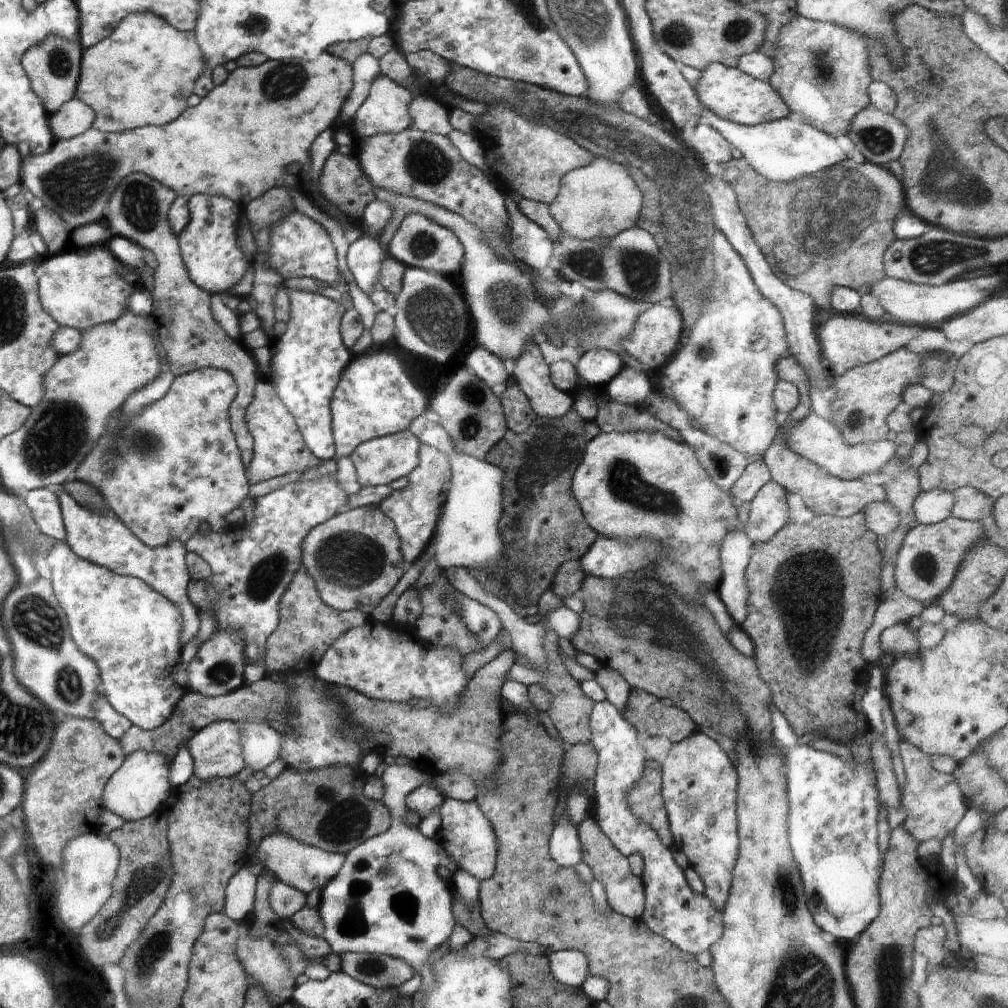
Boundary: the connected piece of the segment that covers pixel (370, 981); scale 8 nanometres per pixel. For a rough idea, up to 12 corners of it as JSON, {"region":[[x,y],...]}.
{"region":[[345,952],[340,972],[375,989],[414,974],[390,955]]}

